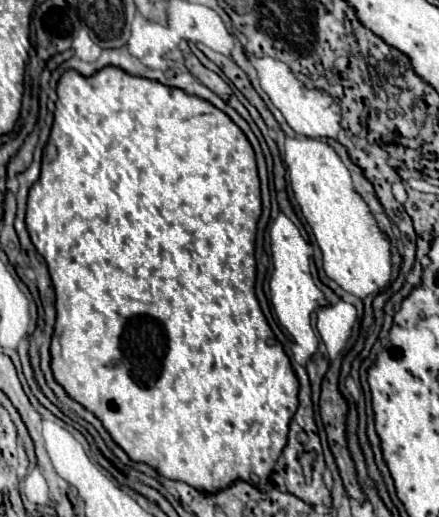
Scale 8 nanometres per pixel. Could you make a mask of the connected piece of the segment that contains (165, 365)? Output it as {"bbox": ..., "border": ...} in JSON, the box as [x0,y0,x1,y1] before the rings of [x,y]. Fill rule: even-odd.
{"bbox":[26,67,298,495],"border":[[[104,67],[90,79],[66,71],[56,93],[66,113],[58,113],[54,119],[42,157],[42,175],[30,189],[26,211],[26,229],[48,265],[56,293],[56,325],[50,343],[50,367],[56,383],[64,387],[70,399],[102,421],[104,429],[132,461],[150,465],[166,479],[184,481],[208,495],[230,487],[238,479],[250,481],[252,475],[258,477],[258,485],[264,485],[286,445],[288,423],[298,407],[298,379],[254,295],[254,237],[262,203],[252,145],[228,115],[210,107],[204,99],[148,79],[134,79],[116,67]],[[112,361],[118,361],[118,365],[108,367]]]}

